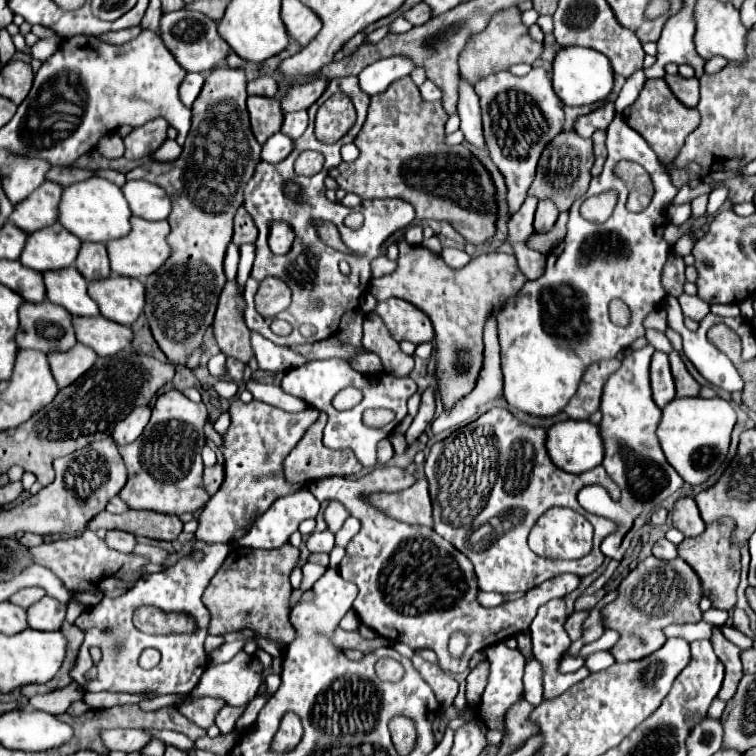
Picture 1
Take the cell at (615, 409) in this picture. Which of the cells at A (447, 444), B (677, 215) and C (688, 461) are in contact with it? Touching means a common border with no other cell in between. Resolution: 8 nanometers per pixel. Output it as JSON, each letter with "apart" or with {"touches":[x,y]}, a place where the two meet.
{"A":{"touches":[607,536]},"B":"apart","C":{"touches":[663,452]}}

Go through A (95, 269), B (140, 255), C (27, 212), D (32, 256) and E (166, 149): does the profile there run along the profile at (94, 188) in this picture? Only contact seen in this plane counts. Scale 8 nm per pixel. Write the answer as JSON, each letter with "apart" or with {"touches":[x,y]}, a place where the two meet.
{"A":{"touches":[94,242]},"B":{"touches":[125,234]},"C":{"touches":[58,204]},"D":{"touches":[70,231]},"E":"apart"}

